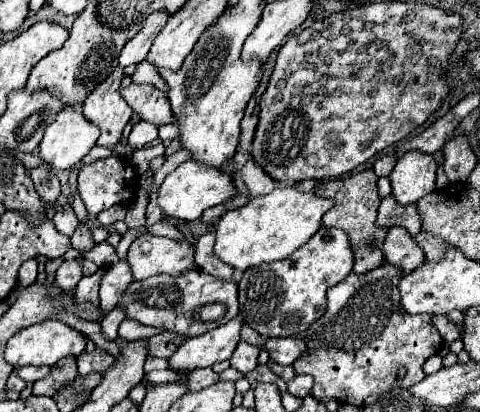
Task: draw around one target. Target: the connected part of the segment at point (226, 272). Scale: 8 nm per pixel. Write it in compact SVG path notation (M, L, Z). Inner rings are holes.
M205 233L197 239L195 245L195 263L201 271L219 277L219 279L233 279L233 267L215 259L213 255L213 243L215 243L215 233Z

